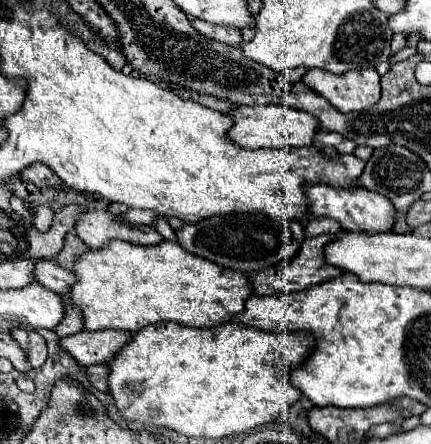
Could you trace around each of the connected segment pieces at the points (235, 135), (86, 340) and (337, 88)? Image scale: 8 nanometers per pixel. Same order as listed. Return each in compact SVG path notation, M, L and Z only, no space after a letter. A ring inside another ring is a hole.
M269 104L269 106L239 106L229 112L233 118L233 128L229 130L229 138L239 144L241 148L255 150L255 148L301 148L311 146L317 130L317 118L313 118L309 112L285 108L281 104Z
M83 330L61 338L61 348L67 350L81 366L107 364L127 342L131 342L131 336L133 334L125 334L123 330Z
M375 68L329 74L327 70L307 70L301 78L309 88L327 98L339 112L359 112L379 102L381 86Z

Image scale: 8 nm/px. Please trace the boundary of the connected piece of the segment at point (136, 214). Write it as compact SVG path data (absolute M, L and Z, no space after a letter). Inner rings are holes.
M129 208L121 218L125 222L131 222L131 224L151 224L157 218L157 214L151 212L151 210L135 210L135 208Z

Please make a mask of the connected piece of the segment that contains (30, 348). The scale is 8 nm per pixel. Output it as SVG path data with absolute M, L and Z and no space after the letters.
M17 328L17 330L11 330L11 336L21 344L25 354L29 356L29 363L33 369L38 369L45 364L47 360L47 344L41 334L37 334L35 330Z

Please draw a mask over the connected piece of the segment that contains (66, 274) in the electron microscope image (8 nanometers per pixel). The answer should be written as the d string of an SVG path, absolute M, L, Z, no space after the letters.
M39 260L37 262L35 278L37 278L39 284L57 292L59 296L65 296L69 292L69 286L73 284L73 272L61 268L59 264L49 262L49 260Z

